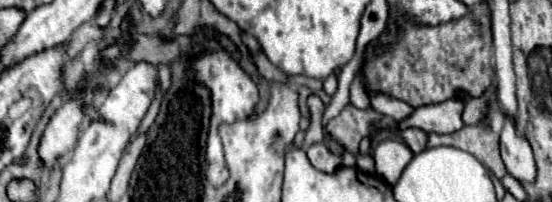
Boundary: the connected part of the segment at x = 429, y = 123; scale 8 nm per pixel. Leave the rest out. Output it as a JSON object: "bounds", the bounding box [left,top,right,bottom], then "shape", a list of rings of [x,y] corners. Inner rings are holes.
{"bounds":[396,99,464,133],"shape":[[[448,99],[438,105],[418,107],[406,121],[396,123],[396,125],[400,129],[418,127],[426,133],[452,133],[464,125],[462,123],[462,109],[464,109],[464,101]]]}

